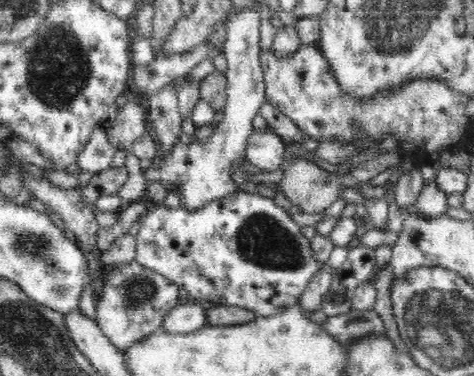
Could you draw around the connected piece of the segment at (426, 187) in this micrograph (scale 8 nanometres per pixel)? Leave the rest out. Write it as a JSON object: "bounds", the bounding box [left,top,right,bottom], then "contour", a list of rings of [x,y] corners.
{"bounds":[400,181,447,217],"contour":[[[435,181],[423,184],[421,194],[417,200],[407,206],[405,210],[400,209],[404,216],[409,213],[417,213],[421,217],[439,217],[447,210],[447,193],[441,190]]]}

